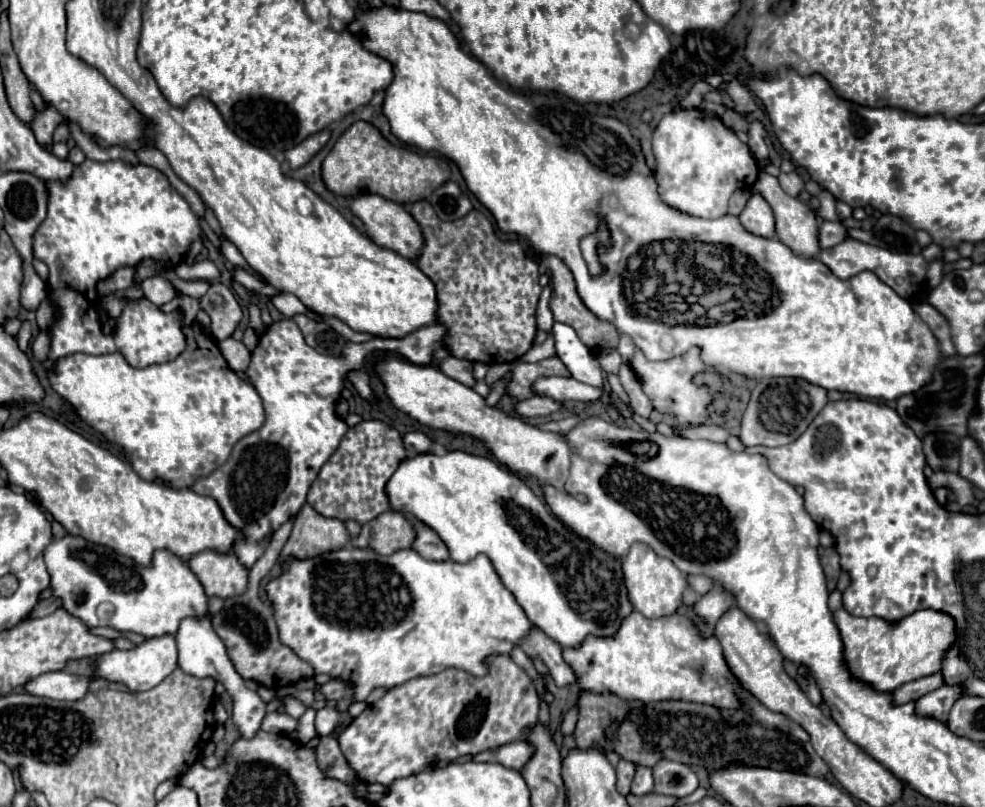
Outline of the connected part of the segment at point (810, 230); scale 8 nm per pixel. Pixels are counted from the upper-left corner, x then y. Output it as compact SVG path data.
M759 173L759 179L753 185L753 193L759 193L773 209L775 213L775 229L777 229L777 237L789 245L795 253L801 253L801 257L815 257L819 253L819 245L817 245L817 221L813 211L799 199L787 195L781 185L779 179L769 175L769 173Z

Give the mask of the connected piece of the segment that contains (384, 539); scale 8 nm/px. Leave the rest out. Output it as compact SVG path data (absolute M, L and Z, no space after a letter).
M385 511L381 513L381 517L369 521L369 525L363 525L359 537L351 543L359 549L371 549L379 555L391 555L401 549L411 549L415 537L417 531L403 513Z

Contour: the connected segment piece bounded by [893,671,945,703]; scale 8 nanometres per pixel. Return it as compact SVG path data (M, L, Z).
M937 671L933 675L927 675L927 677L921 677L921 679L915 679L911 683L905 683L901 685L897 691L893 691L893 697L897 703L905 703L905 701L917 701L919 697L943 687L945 681L943 681L943 673Z

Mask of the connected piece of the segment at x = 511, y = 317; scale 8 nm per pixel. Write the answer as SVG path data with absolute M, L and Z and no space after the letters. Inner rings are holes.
M417 201L411 205L411 213L421 229L425 225L425 249L417 259L417 265L437 285L437 315L441 317L439 323L449 329L445 343L451 355L469 361L483 361L487 365L517 361L523 353L529 351L537 331L535 309L541 295L537 263L525 255L517 241L501 241L495 235L491 221L475 209L457 221L441 221L427 201Z

